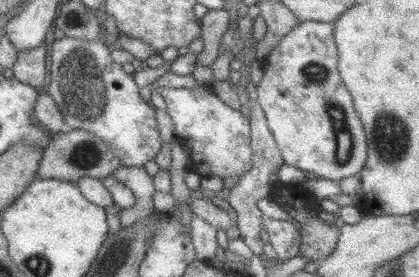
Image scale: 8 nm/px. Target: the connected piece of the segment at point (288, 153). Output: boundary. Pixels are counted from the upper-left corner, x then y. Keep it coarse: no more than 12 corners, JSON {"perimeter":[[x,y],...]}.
{"perimeter":[[303,21],[257,99],[284,164],[340,182],[367,160],[334,24]]}

